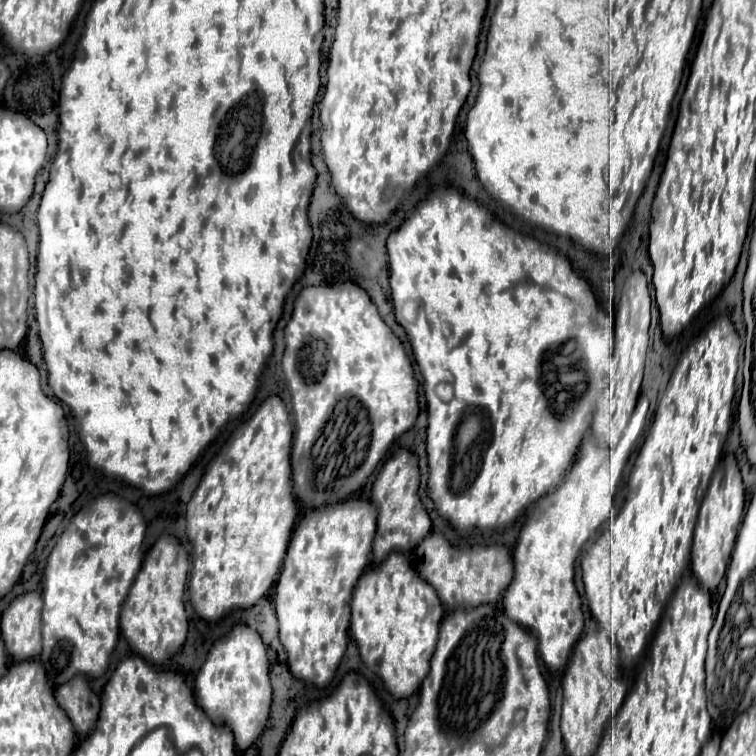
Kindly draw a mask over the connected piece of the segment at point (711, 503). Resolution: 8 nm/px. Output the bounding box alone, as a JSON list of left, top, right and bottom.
[691,457,745,591]

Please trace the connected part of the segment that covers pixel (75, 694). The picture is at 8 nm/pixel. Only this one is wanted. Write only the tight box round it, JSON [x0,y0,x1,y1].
[55,677,101,739]

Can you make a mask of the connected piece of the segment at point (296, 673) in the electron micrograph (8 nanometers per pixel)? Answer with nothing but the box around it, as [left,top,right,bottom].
[275,499,375,687]

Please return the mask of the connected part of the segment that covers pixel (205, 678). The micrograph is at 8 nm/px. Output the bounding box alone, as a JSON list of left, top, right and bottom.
[195,625,273,753]

